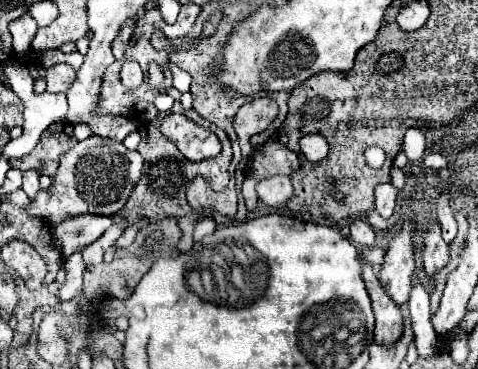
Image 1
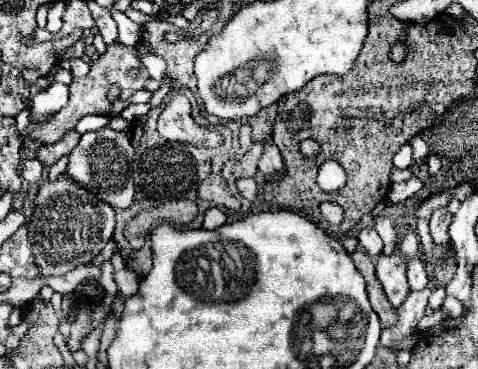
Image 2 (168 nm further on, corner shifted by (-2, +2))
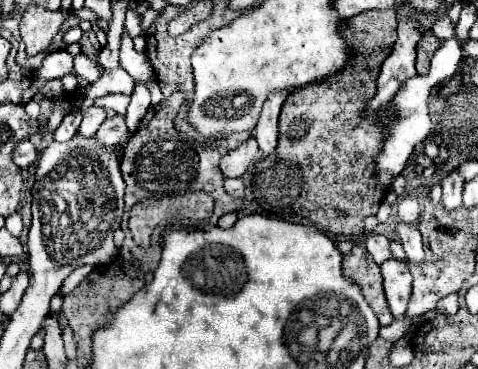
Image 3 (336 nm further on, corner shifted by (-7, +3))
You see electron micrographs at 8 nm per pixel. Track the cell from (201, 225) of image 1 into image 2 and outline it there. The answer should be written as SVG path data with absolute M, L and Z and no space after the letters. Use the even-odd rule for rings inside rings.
M211 207L211 209L205 213L205 217L203 217L203 229L215 229L215 227L221 227L225 221L227 221L227 215L225 215L221 209Z

